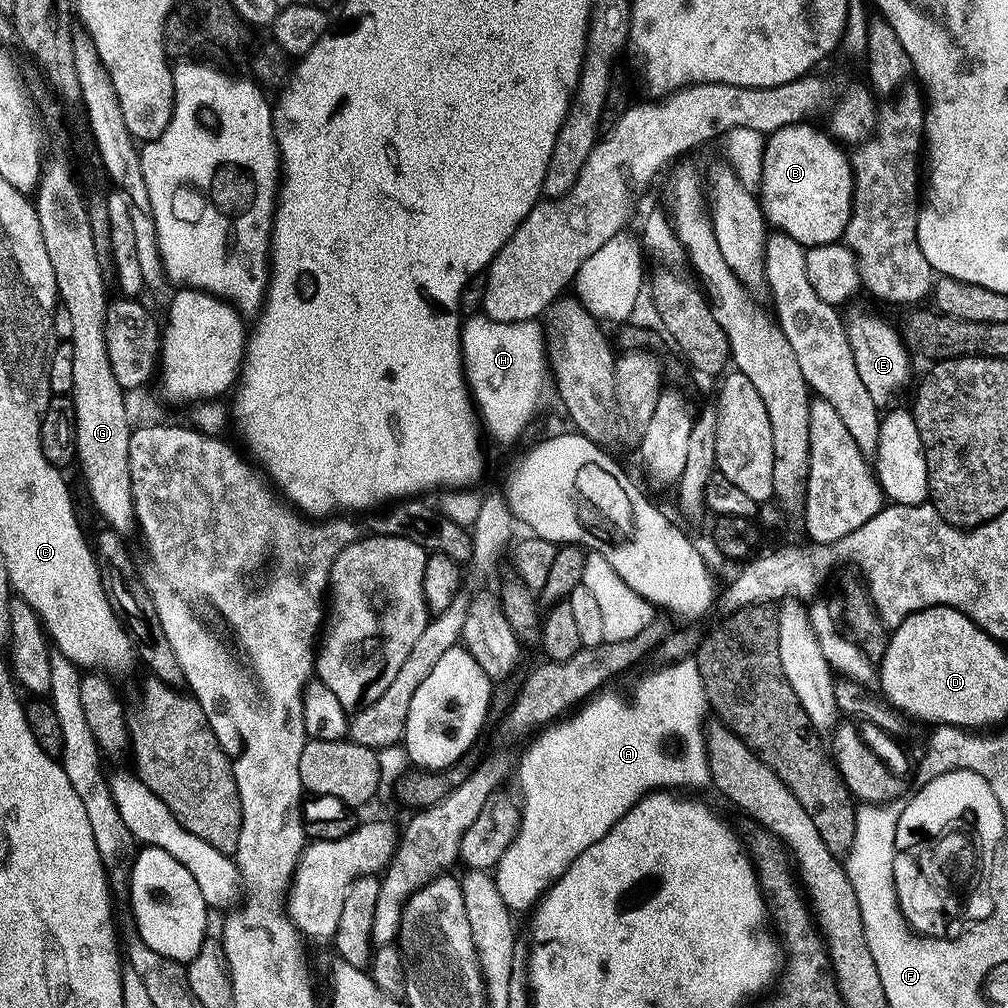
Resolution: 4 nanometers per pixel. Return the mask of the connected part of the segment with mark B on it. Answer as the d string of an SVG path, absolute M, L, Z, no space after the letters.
M812 122L791 124L771 133L764 141L762 174L758 185L758 199L764 219L777 233L784 233L803 245L805 249L823 244L837 243L848 225L850 211L850 160L827 131L818 129Z

